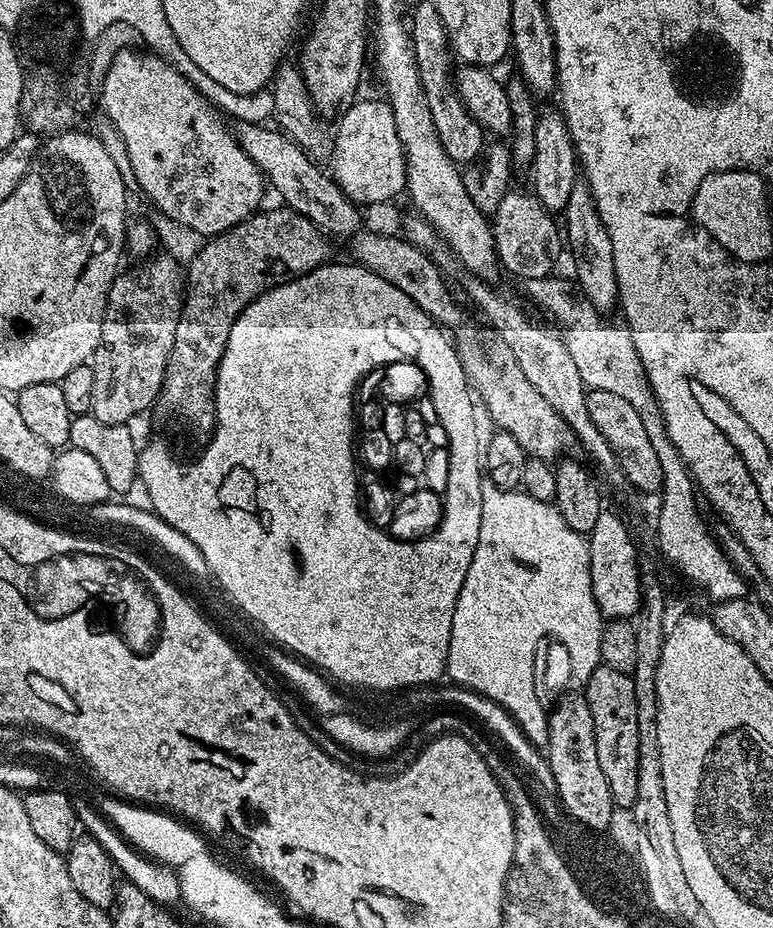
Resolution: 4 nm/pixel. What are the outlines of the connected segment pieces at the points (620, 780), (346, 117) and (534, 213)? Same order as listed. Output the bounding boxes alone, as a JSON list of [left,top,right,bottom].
[[582,664,638,808],[330,99,408,205],[490,190,562,281]]

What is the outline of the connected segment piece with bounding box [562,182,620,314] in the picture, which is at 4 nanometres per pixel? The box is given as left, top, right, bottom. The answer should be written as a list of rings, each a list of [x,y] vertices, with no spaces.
[[[578,182],[570,193],[570,202],[562,213],[562,232],[568,236],[568,248],[572,251],[572,264],[576,267],[575,283],[580,293],[593,303],[600,313],[608,314],[611,308],[617,307],[620,300],[618,282],[614,274],[614,248],[610,246],[610,234],[606,234],[606,226],[602,226],[602,218],[596,209],[587,183]]]

